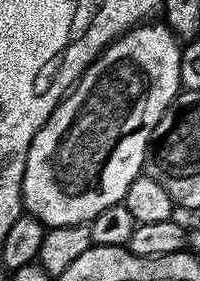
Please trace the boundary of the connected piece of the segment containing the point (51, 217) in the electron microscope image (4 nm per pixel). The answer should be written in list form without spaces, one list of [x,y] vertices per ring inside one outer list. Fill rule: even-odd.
[[[143,22],[137,28],[131,28],[125,32],[121,38],[113,40],[111,44],[107,44],[88,67],[82,71],[82,77],[78,83],[62,97],[62,100],[56,107],[54,113],[46,119],[42,129],[36,134],[36,138],[32,138],[32,146],[26,155],[26,165],[24,166],[24,178],[22,179],[22,206],[29,215],[34,216],[41,224],[45,224],[47,229],[59,228],[60,226],[72,226],[73,224],[85,224],[96,218],[96,214],[100,214],[100,210],[108,210],[108,206],[120,204],[125,201],[128,186],[132,186],[132,182],[137,176],[143,175],[144,169],[142,163],[146,157],[146,147],[150,141],[152,130],[156,126],[156,122],[160,122],[160,118],[166,113],[166,108],[173,102],[175,96],[180,91],[180,58],[182,57],[182,49],[180,41],[165,23]]]

